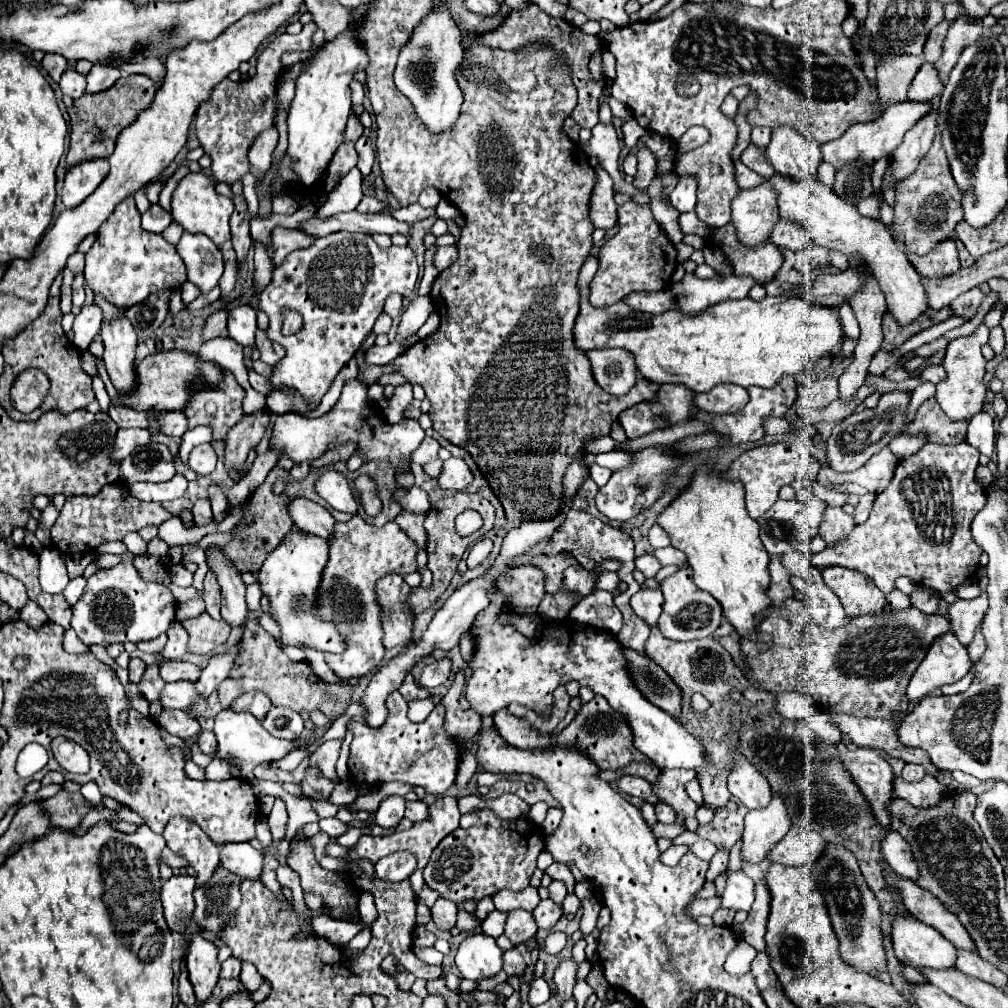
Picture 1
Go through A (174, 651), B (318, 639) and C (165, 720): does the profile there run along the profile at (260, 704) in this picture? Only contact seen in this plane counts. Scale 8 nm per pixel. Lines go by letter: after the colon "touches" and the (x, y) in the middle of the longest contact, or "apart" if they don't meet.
A: apart
B: apart
C: apart

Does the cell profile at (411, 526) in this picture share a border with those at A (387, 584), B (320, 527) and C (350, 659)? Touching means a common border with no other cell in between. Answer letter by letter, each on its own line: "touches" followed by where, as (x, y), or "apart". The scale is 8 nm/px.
A: apart
B: apart
C: touches (406, 534)

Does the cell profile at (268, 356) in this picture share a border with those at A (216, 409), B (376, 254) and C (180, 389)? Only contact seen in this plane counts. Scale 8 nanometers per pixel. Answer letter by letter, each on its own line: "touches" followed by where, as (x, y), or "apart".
A: apart
B: touches (277, 343)
C: apart

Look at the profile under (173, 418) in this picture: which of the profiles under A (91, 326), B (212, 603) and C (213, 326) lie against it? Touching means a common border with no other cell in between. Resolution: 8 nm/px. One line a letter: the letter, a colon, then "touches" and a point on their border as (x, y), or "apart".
A: apart
B: apart
C: apart

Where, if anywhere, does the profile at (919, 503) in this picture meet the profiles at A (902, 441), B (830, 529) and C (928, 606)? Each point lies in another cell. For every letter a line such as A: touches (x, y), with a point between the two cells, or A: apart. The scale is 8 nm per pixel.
A: touches (914, 453)
B: touches (841, 538)
C: touches (929, 587)

